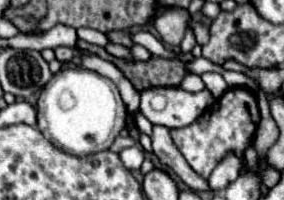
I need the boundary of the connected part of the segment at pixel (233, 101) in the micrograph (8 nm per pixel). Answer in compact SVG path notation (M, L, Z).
M230 87L210 109L206 109L206 113L202 117L198 117L194 123L190 123L188 127L182 129L170 129L170 137L174 141L174 145L178 147L178 151L184 155L184 159L188 161L188 165L192 169L198 169L198 173L204 177L206 169L206 179L210 177L212 169L228 155L234 153L236 157L242 159L242 169L240 173L246 173L246 161L244 161L244 151L250 147L250 143L254 141L256 129L260 123L260 111L258 111L258 101L254 91L244 89L244 87Z

